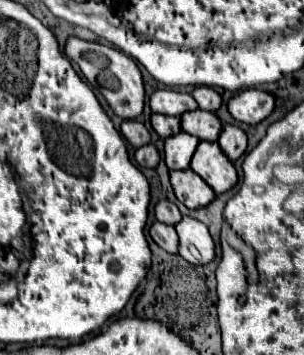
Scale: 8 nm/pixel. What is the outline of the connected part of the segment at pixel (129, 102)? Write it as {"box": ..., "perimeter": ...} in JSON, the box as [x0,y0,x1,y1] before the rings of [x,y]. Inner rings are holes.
{"box":[63,37,145,119],"perimeter":[[[71,37],[67,41],[63,53],[81,67],[87,83],[93,89],[101,91],[101,95],[107,99],[107,103],[115,115],[119,115],[121,119],[137,119],[141,115],[141,111],[145,107],[143,75],[131,57],[127,57],[125,53],[121,53],[115,47],[101,45],[101,43],[89,43],[89,41],[83,41],[77,37]]]}

